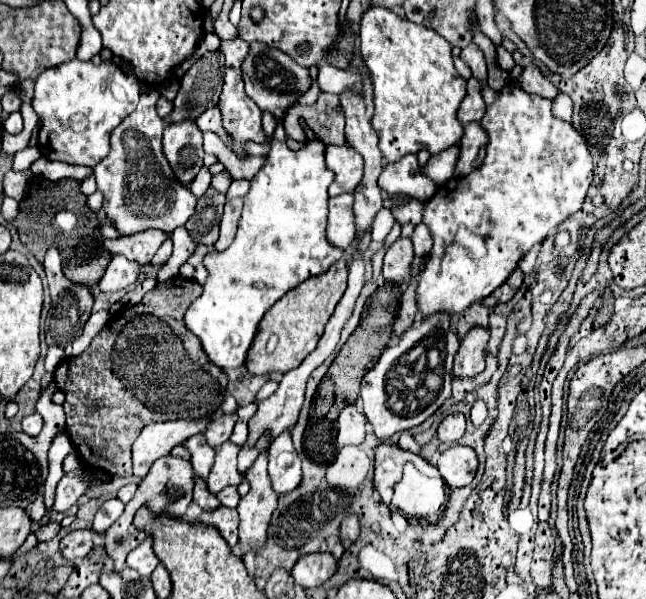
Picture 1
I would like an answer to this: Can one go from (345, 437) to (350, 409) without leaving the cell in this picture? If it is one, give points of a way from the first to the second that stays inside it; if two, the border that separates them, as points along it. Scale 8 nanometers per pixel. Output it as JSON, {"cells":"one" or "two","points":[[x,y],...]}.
{"cells":"one","points":[[346,412]]}

